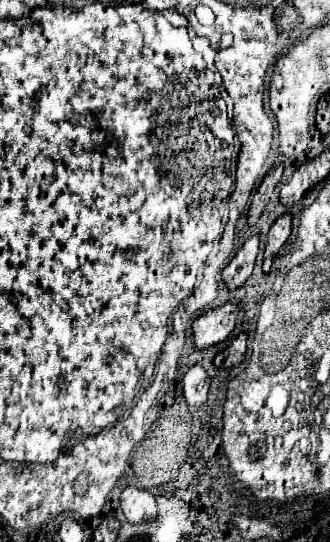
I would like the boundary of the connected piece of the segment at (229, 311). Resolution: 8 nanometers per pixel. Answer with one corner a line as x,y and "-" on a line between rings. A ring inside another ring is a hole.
226,303
222,307
202,313
192,323
196,349
206,349
214,343
224,341
232,333
232,329
236,325
236,317
238,317
238,305
234,305
234,303

